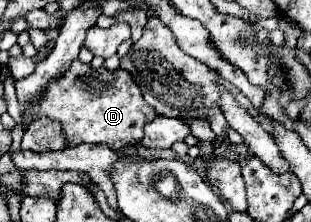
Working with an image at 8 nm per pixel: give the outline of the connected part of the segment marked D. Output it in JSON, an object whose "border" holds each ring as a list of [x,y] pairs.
{"border":[[[75,60],[65,76],[51,82],[43,98],[33,102],[31,112],[35,118],[49,116],[59,120],[63,134],[67,136],[67,146],[107,144],[113,150],[121,150],[133,142],[139,142],[143,138],[143,126],[157,116],[153,108],[143,100],[141,90],[131,88],[137,88],[137,84],[127,70],[119,68],[109,72],[103,66],[99,70],[91,70],[89,64]]]}

